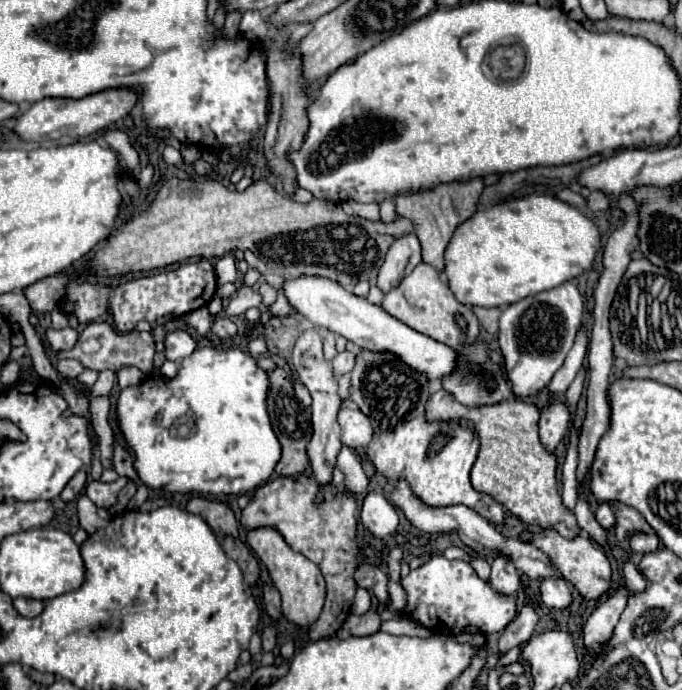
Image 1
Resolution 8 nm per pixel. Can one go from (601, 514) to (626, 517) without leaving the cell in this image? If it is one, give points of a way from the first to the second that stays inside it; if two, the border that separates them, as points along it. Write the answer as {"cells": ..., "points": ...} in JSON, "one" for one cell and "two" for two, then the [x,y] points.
{"cells":"two","points":[[608,503],[612,507],[615,516],[615,526],[613,527],[612,531]]}

